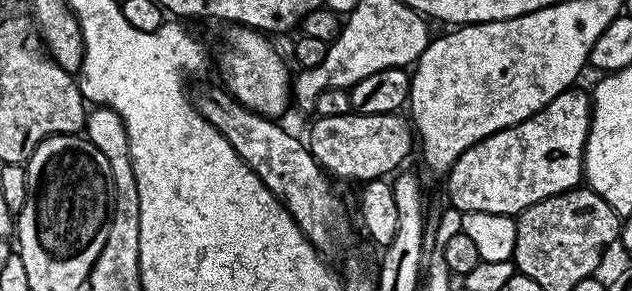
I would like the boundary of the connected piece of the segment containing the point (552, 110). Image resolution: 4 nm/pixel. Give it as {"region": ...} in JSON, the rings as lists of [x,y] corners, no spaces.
{"region":[[[575,86],[566,88],[557,94],[557,98],[553,98],[553,102],[549,102],[525,122],[509,126],[460,154],[445,176],[450,207],[461,213],[484,212],[518,217],[519,213],[545,198],[580,187],[584,179],[583,151],[591,125],[591,97],[586,91],[578,92],[577,89]]]}

